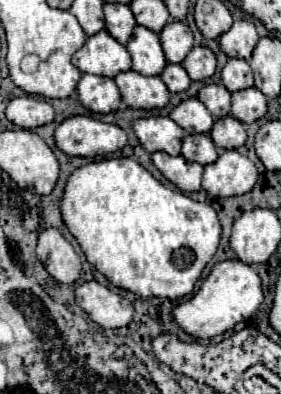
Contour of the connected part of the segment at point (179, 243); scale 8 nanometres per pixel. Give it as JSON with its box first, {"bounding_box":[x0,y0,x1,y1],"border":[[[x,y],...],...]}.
{"bounding_box":[59,158,221,300],"border":[[[105,158],[73,170],[67,178],[59,208],[65,226],[79,242],[87,262],[93,264],[113,286],[129,290],[139,298],[159,296],[175,300],[191,294],[203,268],[219,246],[221,224],[217,212],[209,204],[195,202],[179,190],[165,188],[131,158]]]}

